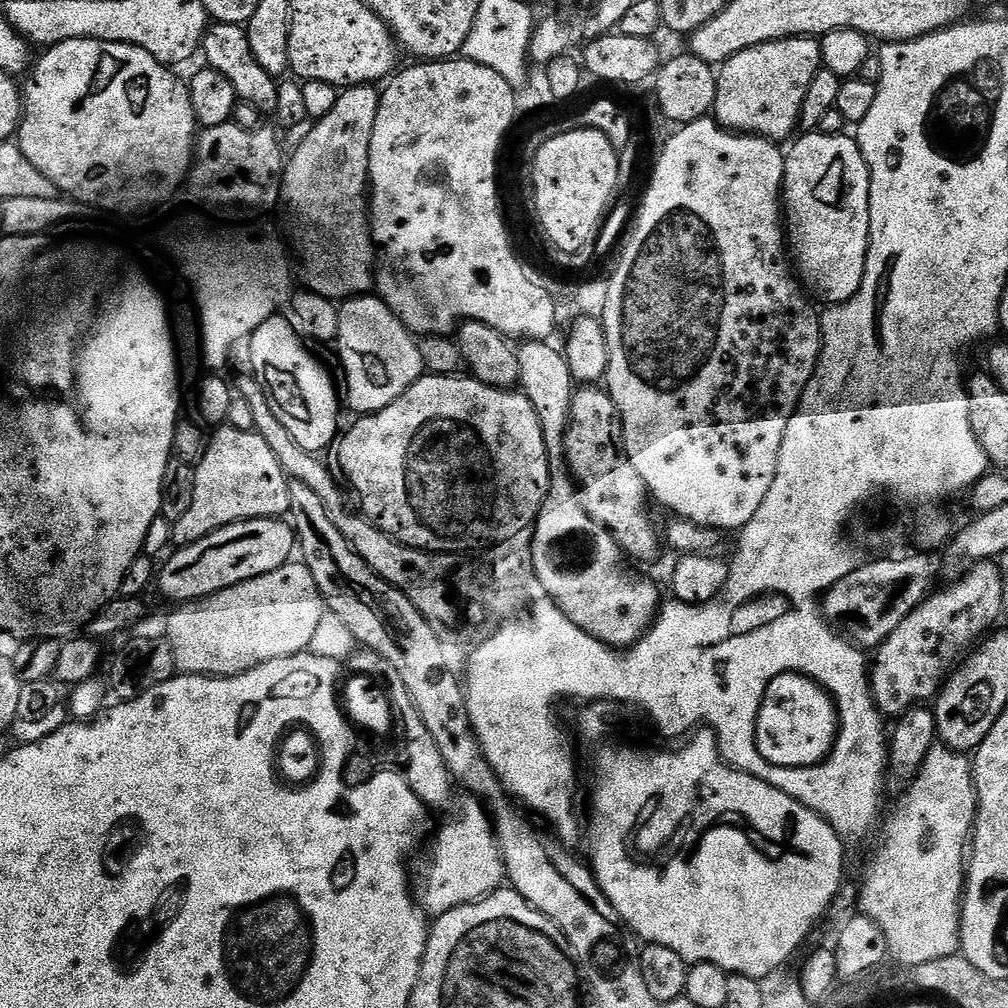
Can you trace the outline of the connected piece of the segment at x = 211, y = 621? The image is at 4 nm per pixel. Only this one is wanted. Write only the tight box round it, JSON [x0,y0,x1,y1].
[166,562,326,676]

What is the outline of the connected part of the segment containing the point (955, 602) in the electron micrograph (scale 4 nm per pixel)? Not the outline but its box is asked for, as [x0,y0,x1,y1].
[870,563,1006,718]

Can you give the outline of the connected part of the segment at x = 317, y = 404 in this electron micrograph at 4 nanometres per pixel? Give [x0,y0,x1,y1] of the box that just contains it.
[246,315,342,454]

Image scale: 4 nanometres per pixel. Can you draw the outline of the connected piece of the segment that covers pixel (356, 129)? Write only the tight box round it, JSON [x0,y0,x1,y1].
[282,85,380,302]

